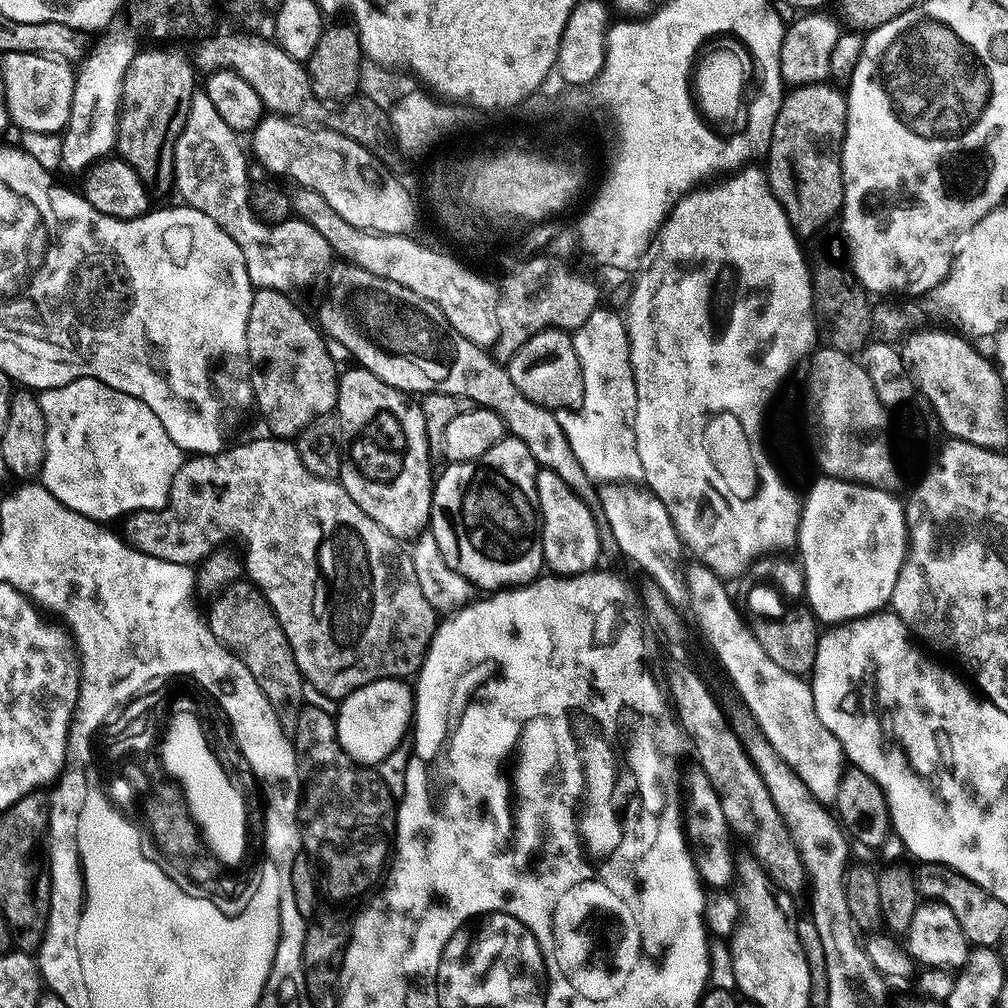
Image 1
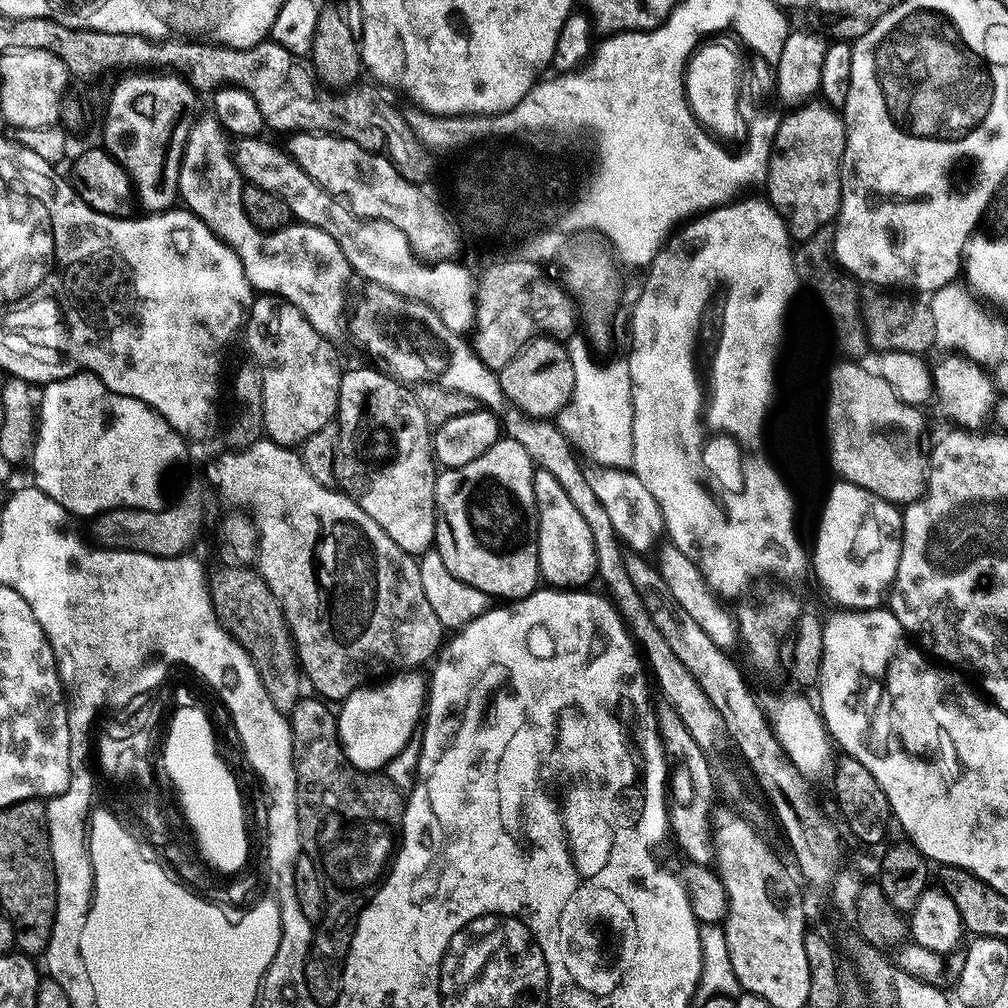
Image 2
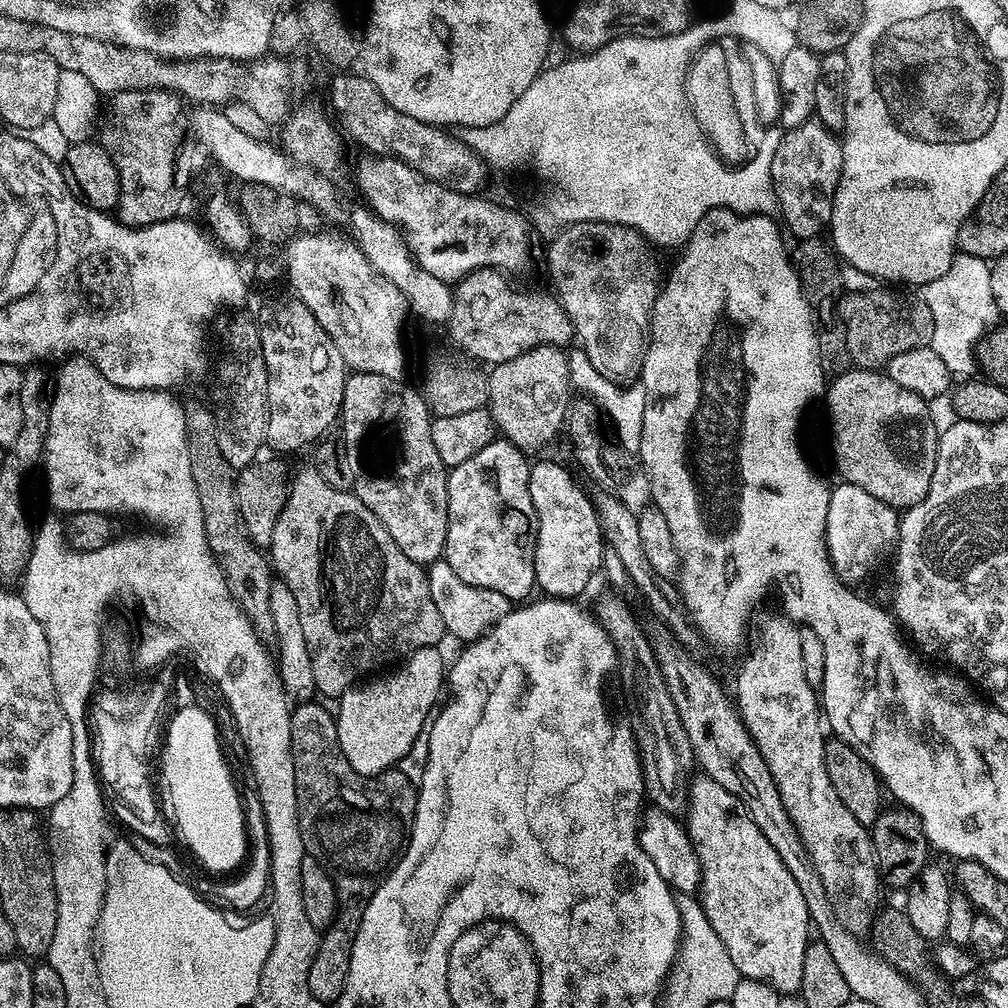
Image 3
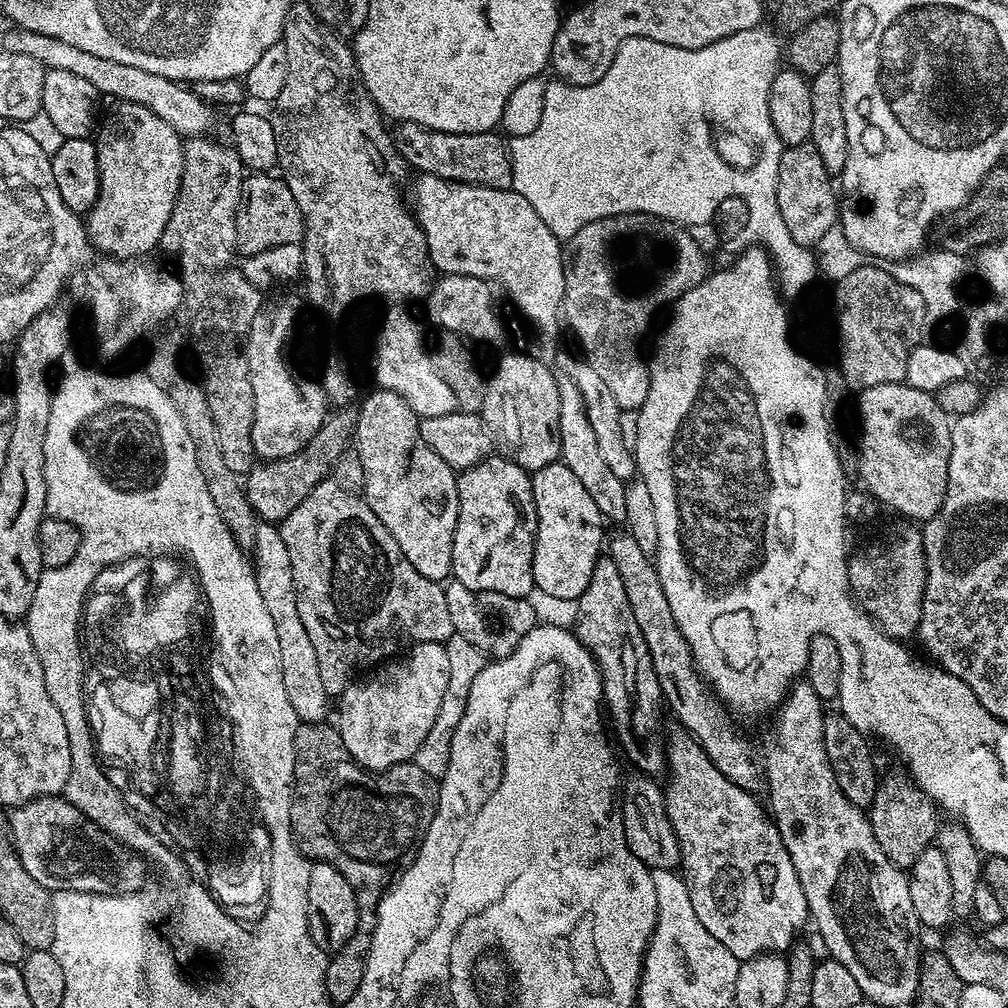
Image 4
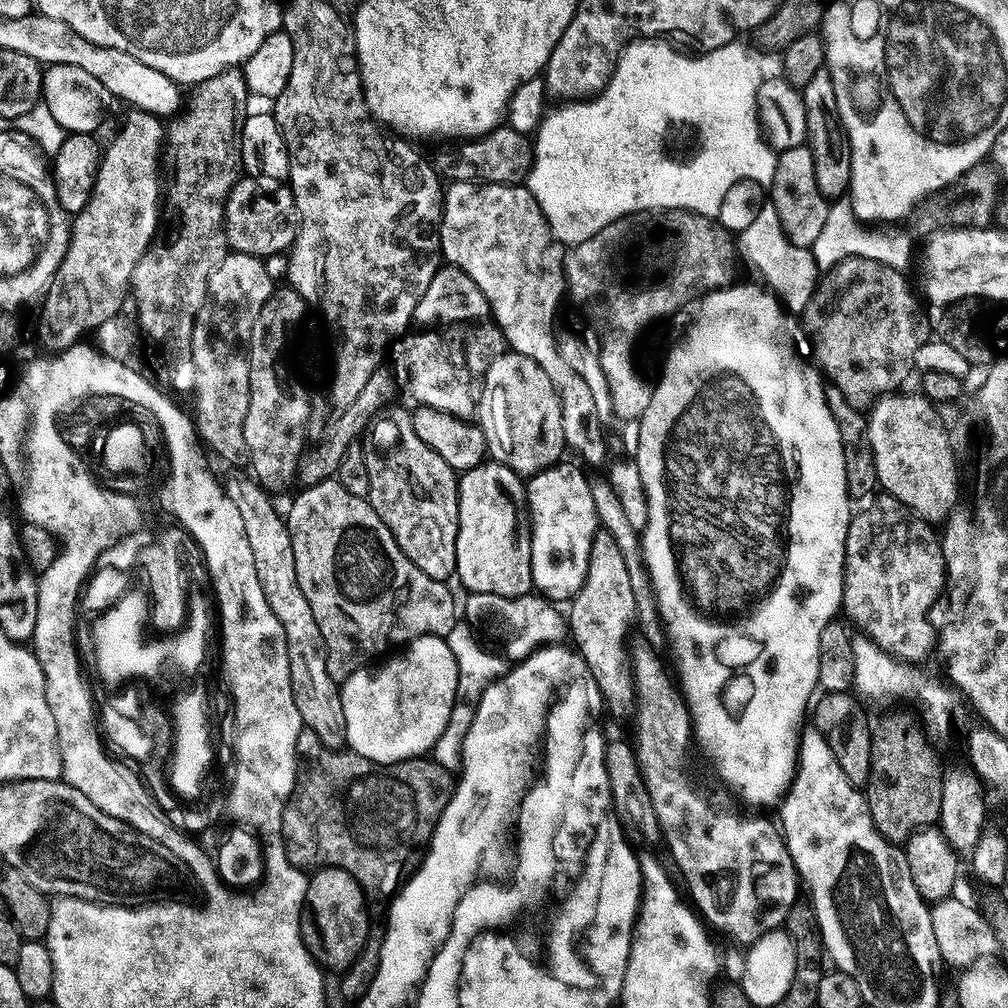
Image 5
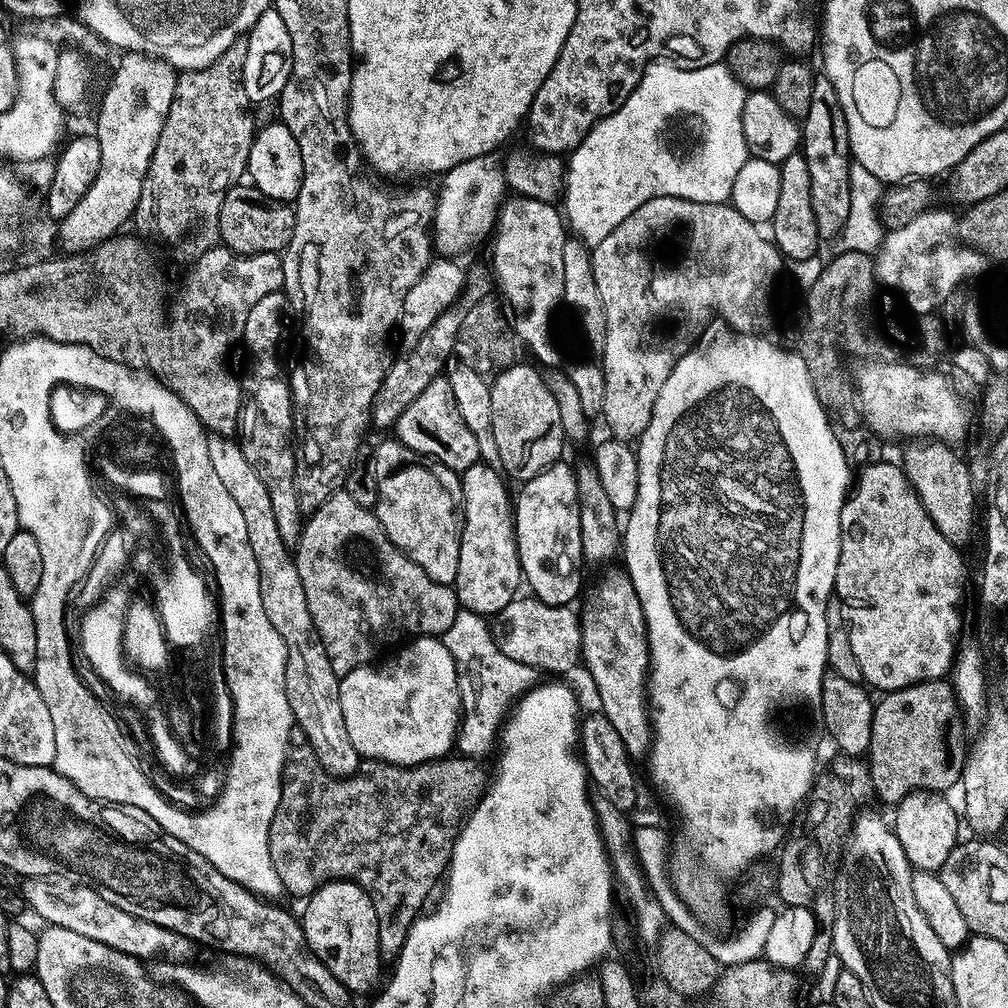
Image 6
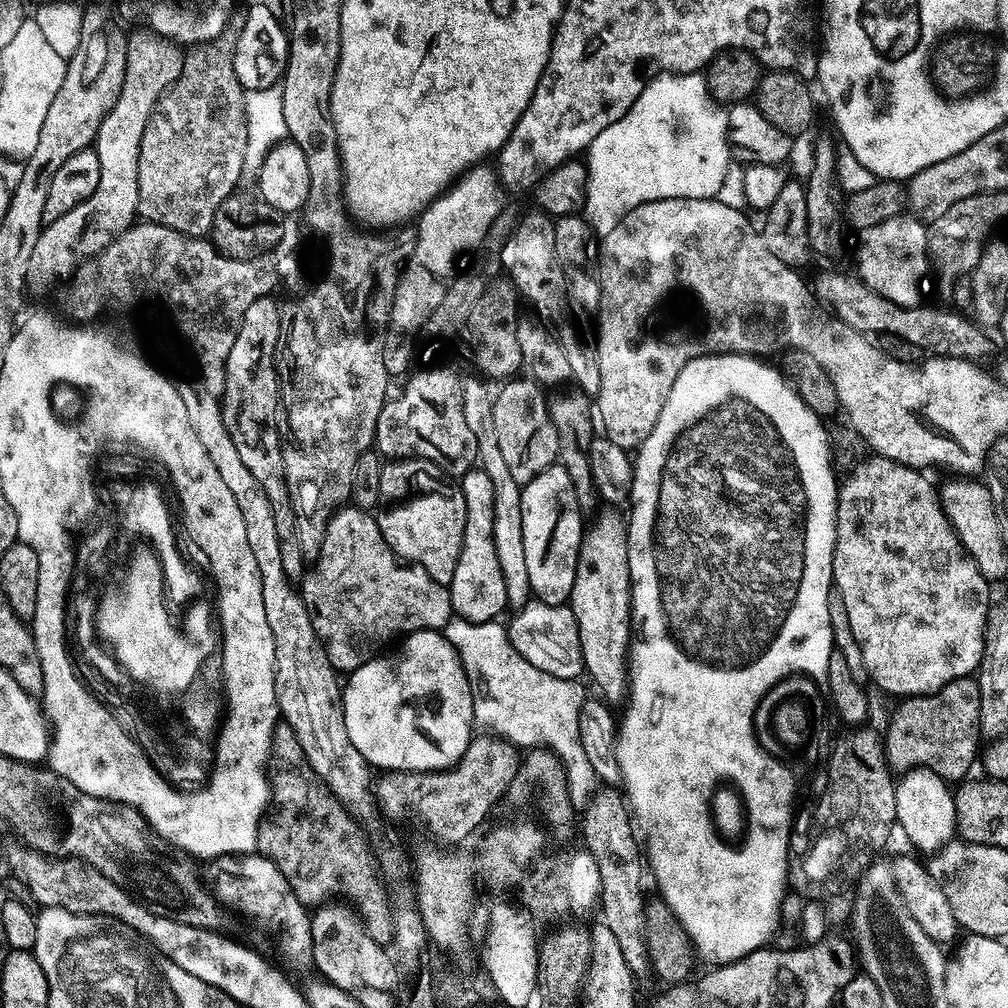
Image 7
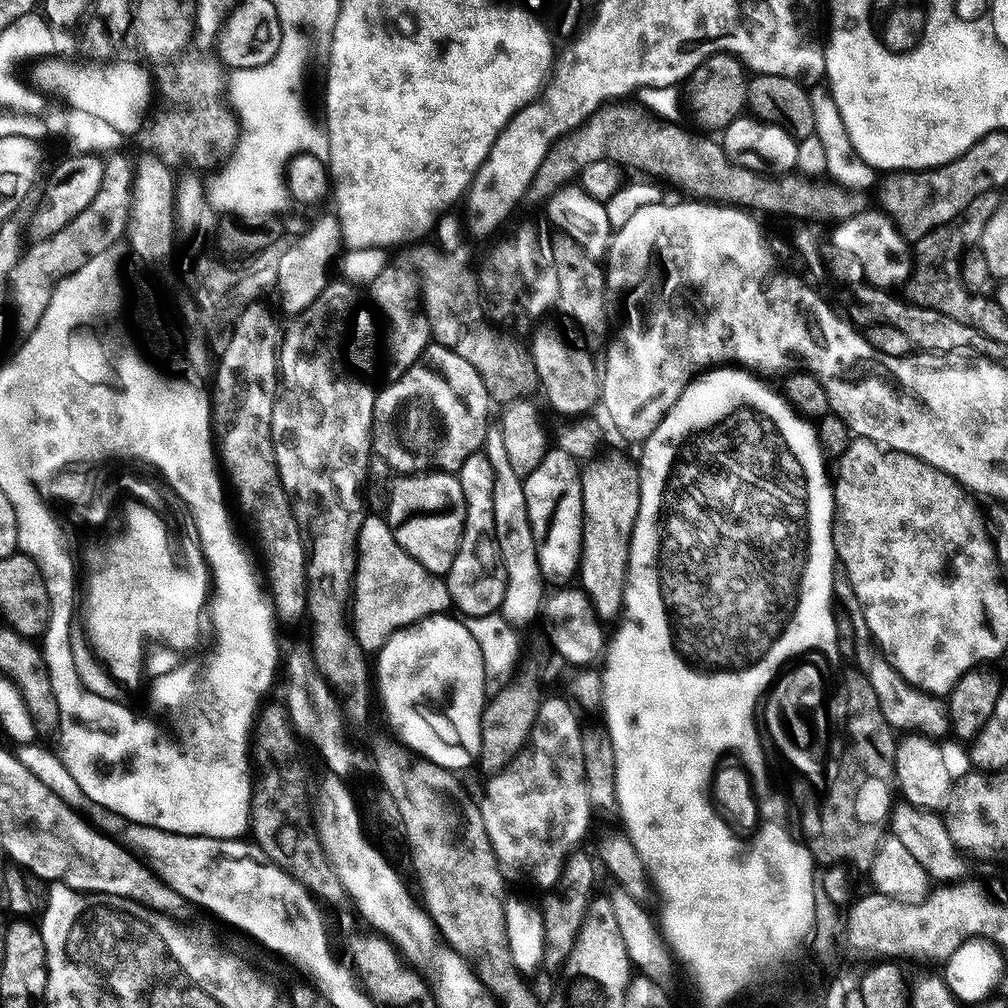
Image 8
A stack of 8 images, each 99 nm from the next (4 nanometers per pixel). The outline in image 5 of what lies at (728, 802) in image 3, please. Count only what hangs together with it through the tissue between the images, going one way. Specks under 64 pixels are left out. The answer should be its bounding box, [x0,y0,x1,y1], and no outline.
[630,638,798,946]

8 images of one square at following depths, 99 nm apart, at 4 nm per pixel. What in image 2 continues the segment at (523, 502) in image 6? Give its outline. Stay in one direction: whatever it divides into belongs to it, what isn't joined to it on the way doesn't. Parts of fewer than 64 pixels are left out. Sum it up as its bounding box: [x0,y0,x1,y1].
[534,468,596,590]

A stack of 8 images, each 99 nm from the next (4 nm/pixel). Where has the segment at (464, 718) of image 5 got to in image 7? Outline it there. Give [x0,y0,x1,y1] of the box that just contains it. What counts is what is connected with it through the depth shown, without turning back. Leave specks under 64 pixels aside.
[446,618,586,746]

